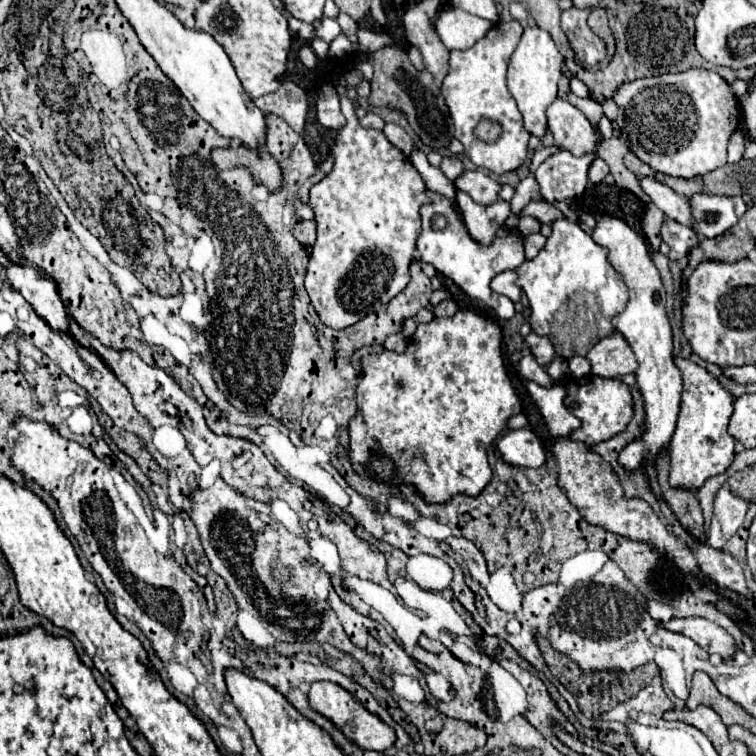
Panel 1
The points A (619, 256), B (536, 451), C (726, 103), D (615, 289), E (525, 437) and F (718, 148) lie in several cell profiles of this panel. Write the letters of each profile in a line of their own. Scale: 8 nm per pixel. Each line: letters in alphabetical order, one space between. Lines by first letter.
A
B E
C F
D

